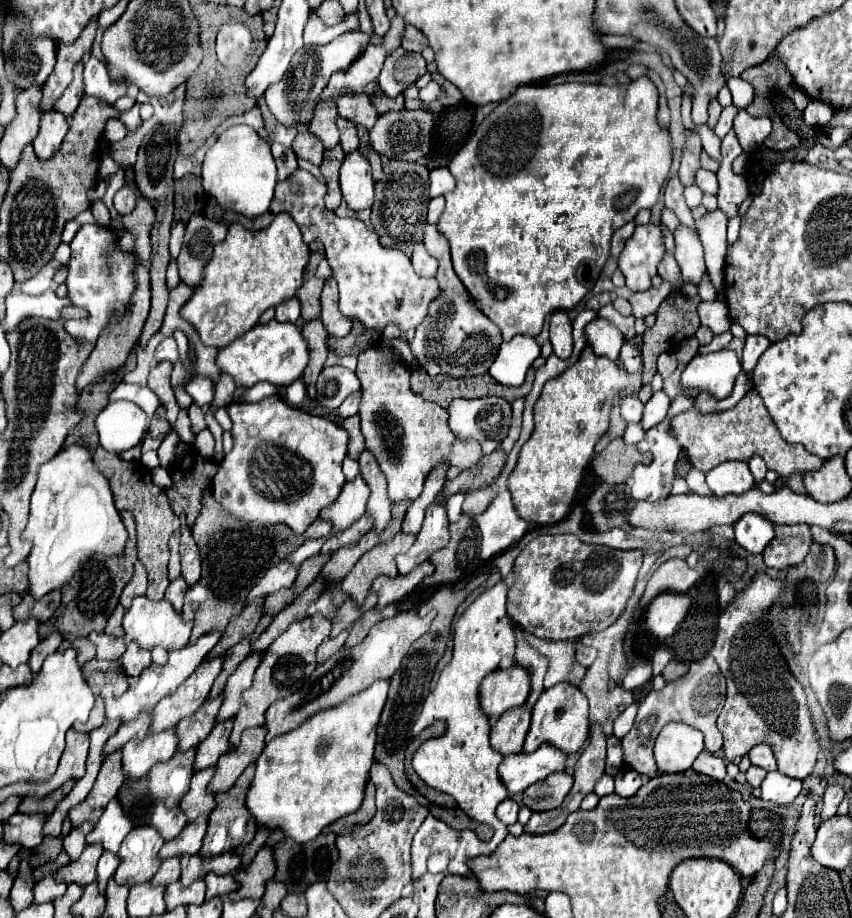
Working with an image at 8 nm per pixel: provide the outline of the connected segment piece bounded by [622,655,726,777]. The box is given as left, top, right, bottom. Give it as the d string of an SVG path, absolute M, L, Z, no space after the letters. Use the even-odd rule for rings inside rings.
M706 655L702 661L692 663L690 671L684 677L666 683L666 687L660 691L650 691L638 703L638 715L634 719L634 725L628 731L628 735L622 739L626 765L630 769L634 769L638 773L646 773L650 777L658 775L654 757L652 757L652 747L654 747L654 739L660 733L660 729L670 722L686 723L686 725L692 725L694 729L704 731L706 749L710 753L720 751L722 749L722 733L716 727L716 717L724 707L724 699L726 699L726 681L718 669L718 663L710 655Z

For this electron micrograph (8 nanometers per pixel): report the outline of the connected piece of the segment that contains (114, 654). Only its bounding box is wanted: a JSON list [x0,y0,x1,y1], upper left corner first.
[88,633,126,661]

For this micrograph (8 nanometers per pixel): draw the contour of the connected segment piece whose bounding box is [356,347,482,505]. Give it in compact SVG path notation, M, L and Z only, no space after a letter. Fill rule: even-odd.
M370 347L358 355L356 375L362 383L362 399L360 399L360 411L358 411L362 435L366 439L366 449L376 457L376 463L388 481L388 497L390 497L392 505L398 505L404 501L412 503L422 493L424 479L428 477L428 473L438 465L444 465L444 463L448 467L456 465L460 471L466 471L466 469L472 469L478 465L478 461L482 457L480 445L476 441L458 441L454 437L454 433L450 433L446 409L440 407L438 403L426 401L422 395L412 393L410 381L408 381L410 369L390 367L388 357L384 353L380 353L376 347Z

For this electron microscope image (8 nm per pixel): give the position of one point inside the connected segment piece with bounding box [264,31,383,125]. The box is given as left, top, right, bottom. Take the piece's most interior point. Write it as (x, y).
(292, 99)

